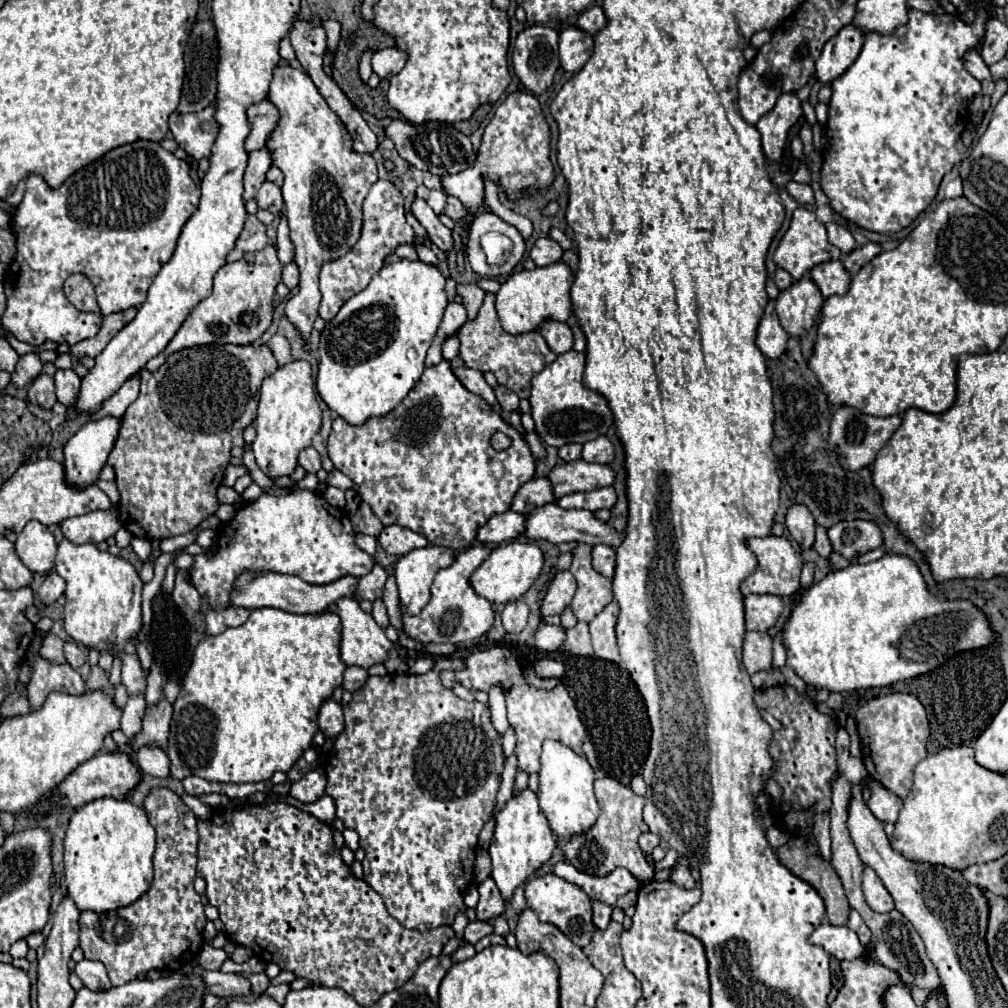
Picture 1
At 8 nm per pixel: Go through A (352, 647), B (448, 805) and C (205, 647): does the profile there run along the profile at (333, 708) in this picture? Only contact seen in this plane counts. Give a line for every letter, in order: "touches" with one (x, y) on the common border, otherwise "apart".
A: apart
B: touches (344, 722)
C: touches (318, 712)

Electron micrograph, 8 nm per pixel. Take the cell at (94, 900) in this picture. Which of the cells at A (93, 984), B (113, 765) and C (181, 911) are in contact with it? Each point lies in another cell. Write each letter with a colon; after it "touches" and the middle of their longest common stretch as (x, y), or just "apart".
A: apart
B: touches (100, 798)
C: touches (152, 867)

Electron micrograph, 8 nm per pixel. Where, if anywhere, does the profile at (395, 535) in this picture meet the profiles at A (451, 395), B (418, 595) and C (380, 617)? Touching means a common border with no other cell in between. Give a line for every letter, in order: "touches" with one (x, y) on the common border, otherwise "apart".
A: touches (411, 530)
B: touches (413, 549)
C: apart

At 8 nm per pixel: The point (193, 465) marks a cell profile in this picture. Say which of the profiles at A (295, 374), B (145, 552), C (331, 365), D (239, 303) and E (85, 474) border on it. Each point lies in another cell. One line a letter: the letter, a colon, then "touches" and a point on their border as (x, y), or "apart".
A: touches (258, 393)
B: touches (142, 538)
C: apart
D: touches (208, 344)
E: touches (114, 442)

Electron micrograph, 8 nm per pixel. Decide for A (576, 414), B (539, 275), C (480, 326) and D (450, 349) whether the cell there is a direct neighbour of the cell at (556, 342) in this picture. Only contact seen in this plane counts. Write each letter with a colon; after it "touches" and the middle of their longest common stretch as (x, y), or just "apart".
A: touches (564, 352)
B: touches (552, 319)
C: touches (552, 350)
D: apart

